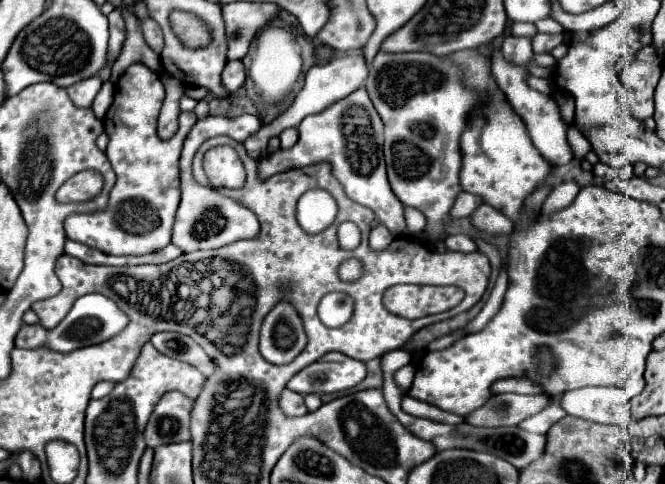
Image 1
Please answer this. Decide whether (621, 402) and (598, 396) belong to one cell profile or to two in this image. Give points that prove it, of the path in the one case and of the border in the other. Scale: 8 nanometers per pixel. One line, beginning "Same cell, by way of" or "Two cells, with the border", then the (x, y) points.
Same cell, by way of (610, 396)

